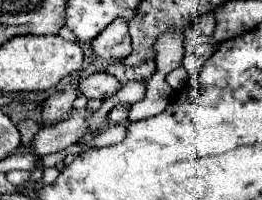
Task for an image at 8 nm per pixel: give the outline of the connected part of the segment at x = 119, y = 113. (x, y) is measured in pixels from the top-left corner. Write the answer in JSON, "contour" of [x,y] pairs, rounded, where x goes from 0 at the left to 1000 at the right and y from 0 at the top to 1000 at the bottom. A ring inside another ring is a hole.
{"contour":[[[447,525],[420,555],[412,590],[431,615],[485,615],[485,575],[492,575],[492,535]]]}

